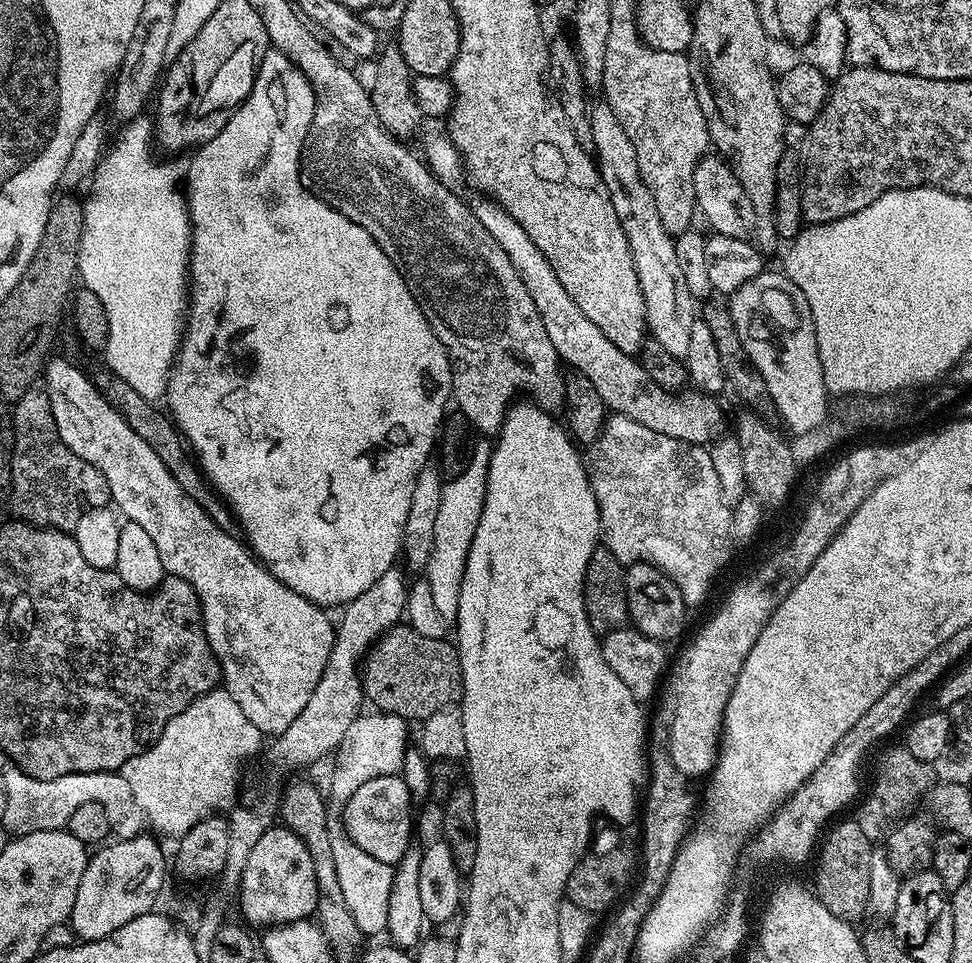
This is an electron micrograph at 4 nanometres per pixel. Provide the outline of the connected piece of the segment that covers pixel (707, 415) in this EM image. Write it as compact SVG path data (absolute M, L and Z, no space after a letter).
M479 199L471 201L472 213L486 230L490 230L494 242L506 250L514 270L518 270L518 278L526 282L526 290L534 306L538 306L538 318L542 318L542 326L546 326L546 334L550 342L554 342L554 350L567 367L569 364L569 369L586 374L586 378L594 382L594 390L598 390L605 409L618 416L634 418L634 422L642 422L642 426L650 426L650 430L658 430L658 434L666 434L687 444L708 446L725 435L724 412L715 395L699 390L684 390L677 394L658 386L635 355L618 350L618 346L614 346L614 342L610 342L610 338L606 338L606 334L602 334L602 330L578 310L574 298L566 294L566 286L558 282L558 274L554 274L554 266L550 266L546 254L534 246L534 238L522 230L520 223L495 200Z

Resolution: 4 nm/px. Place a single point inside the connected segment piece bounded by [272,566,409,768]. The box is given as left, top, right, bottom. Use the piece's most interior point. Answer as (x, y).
(335, 703)

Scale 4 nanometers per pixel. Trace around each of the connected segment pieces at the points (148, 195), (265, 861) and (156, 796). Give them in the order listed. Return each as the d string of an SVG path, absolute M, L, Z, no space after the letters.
M141 114L135 120L127 121L120 137L111 141L100 159L96 175L90 181L92 193L88 200L83 201L84 229L76 266L83 287L94 290L94 294L98 294L98 302L106 306L106 322L110 322L110 334L102 350L102 356L108 359L106 368L122 378L142 398L156 402L168 391L168 380L172 377L172 365L180 351L186 323L192 223L188 217L188 201L182 191L186 164L180 160L156 160L152 153L154 124L146 117Z
M273 826L262 834L262 838L250 850L250 859L246 862L246 870L238 885L240 891L240 912L252 924L275 926L289 924L299 920L307 920L315 913L320 891L314 874L314 858L310 858L310 850L306 850L300 836L283 826Z
M213 690L170 718L159 738L118 771L130 782L130 794L134 794L145 821L151 827L153 824L157 833L179 838L190 826L198 826L198 822L227 809L237 799L240 767L247 756L259 750L260 740L258 726L242 714L238 702L226 690Z

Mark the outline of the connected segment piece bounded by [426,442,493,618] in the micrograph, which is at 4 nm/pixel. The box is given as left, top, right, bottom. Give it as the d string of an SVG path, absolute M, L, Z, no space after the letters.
M478 442L472 451L470 466L466 466L462 474L451 477L442 490L442 506L434 525L434 550L430 554L426 579L434 594L435 607L447 618L455 617L458 610L458 594L466 570L470 542L474 542L474 530L478 530L478 518L482 518L492 449L491 443Z

